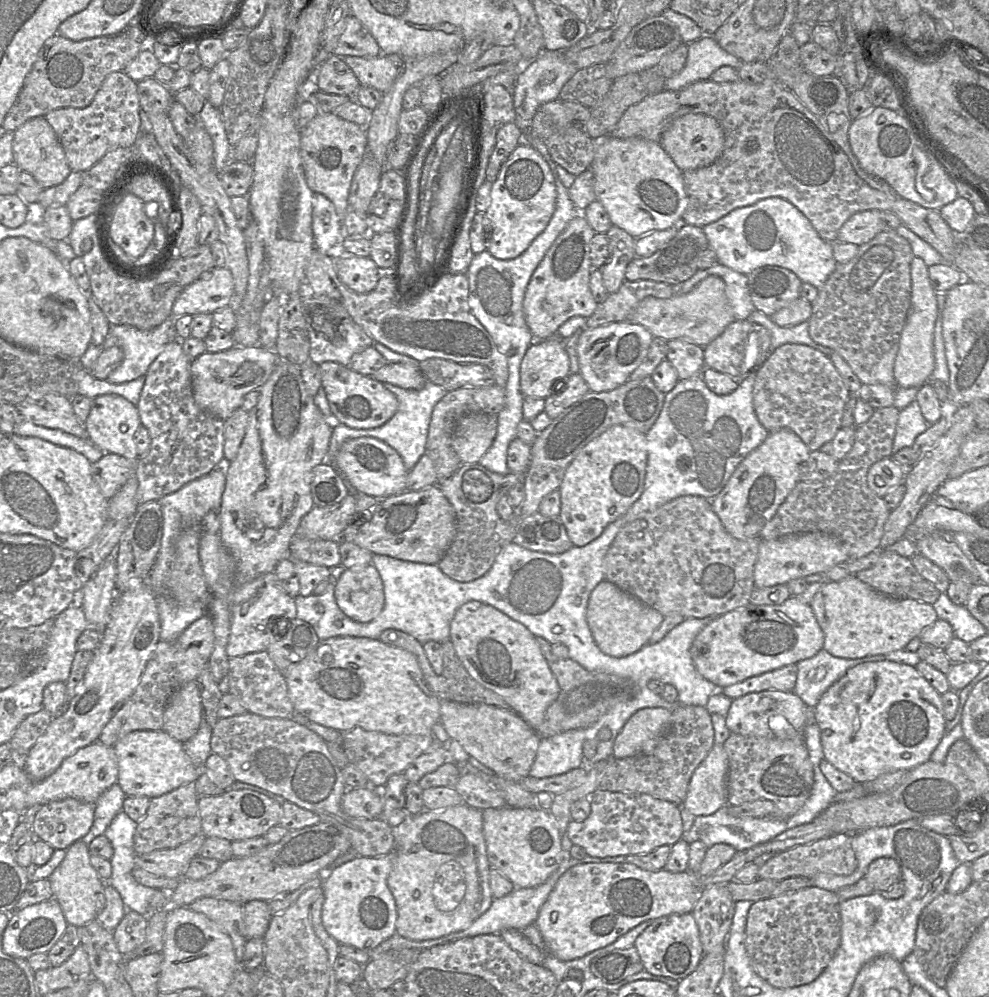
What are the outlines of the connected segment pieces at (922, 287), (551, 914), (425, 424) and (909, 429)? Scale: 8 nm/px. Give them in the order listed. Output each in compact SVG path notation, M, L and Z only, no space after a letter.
M914 256L910 265L911 305L901 332L899 349L894 363L894 377L898 387L921 387L927 383L935 367L934 328L937 319L937 292L929 279L928 267Z
M719 843L708 848L704 860L696 872L670 872L665 869L647 871L630 863L586 863L566 870L557 880L533 925L539 930L544 950L561 961L578 959L603 948L629 930L647 920L655 920L670 914L692 913L700 892L701 878L728 863L737 851L730 845Z
M427 380L425 387L419 391L406 390L389 383L381 383L383 383L383 386L387 390L396 396L398 400L397 412L384 425L374 429L355 429L341 423L337 425L333 428L328 458L324 463L331 463L335 467L335 455L342 444L347 440L361 437L372 437L388 444L401 456L407 471L412 470L419 459L425 455L425 447L433 409L447 394L447 391L429 380Z
M916 400L904 409L901 409L896 425L892 454L902 448L911 447L916 437L922 434L928 426L929 423L927 423L923 417L920 406Z

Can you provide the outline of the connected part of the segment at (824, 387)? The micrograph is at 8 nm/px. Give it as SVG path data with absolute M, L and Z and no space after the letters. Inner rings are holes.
M787 343L770 353L757 370L753 387L753 407L759 422L769 431L790 429L810 451L831 442L841 428L841 419L850 396L830 358L804 344Z

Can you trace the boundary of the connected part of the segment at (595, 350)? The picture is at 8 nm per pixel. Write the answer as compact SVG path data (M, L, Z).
M613 322L581 333L577 354L579 373L591 392L613 390L625 383L648 353L653 339L648 329L633 322Z

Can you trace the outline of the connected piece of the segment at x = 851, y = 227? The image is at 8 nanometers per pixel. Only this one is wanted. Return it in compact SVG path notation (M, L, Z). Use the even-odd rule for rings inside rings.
M867 210L852 215L839 229L837 240L857 246L871 241L882 232L879 210Z

